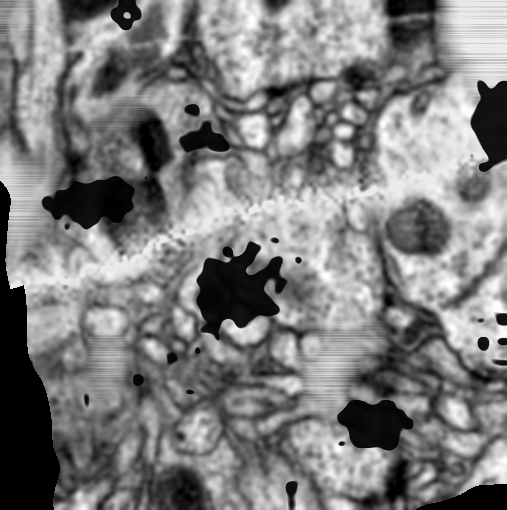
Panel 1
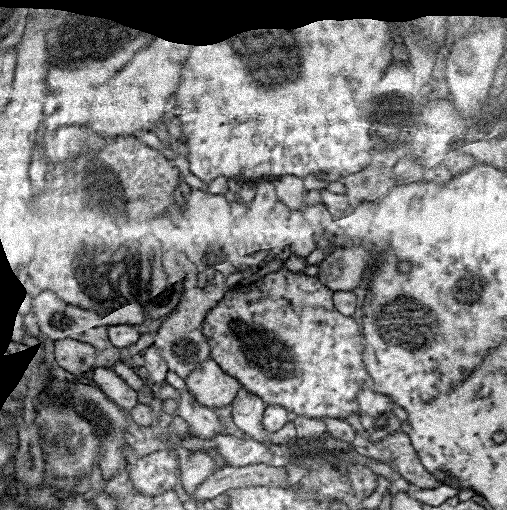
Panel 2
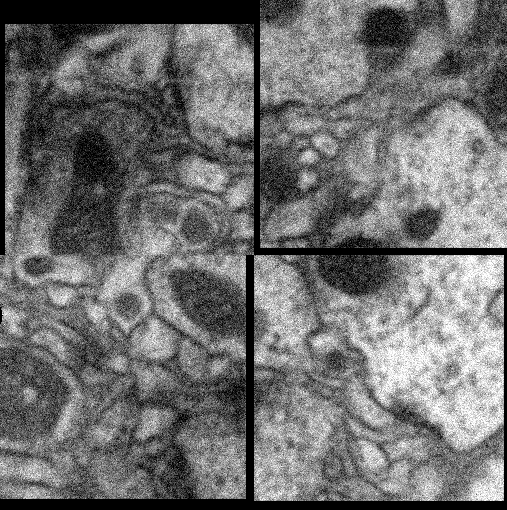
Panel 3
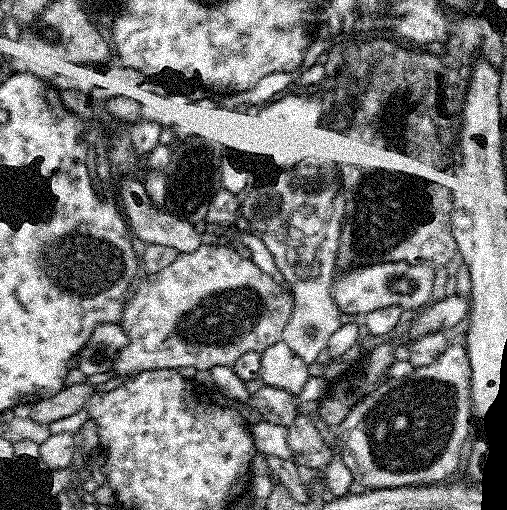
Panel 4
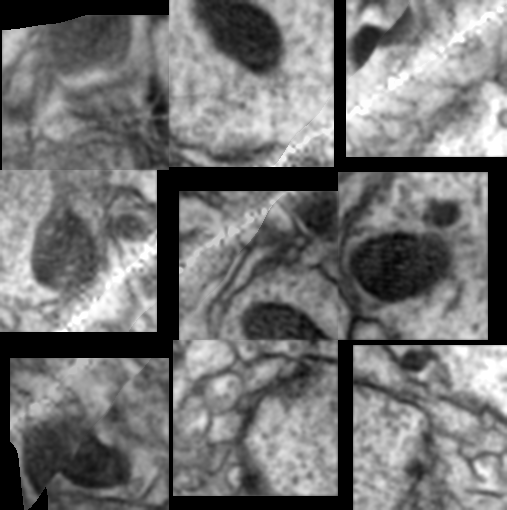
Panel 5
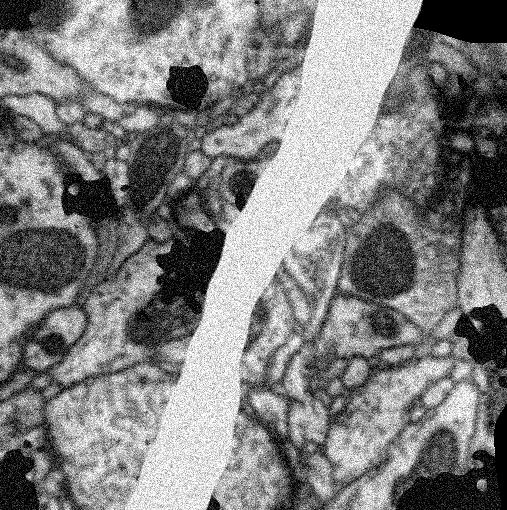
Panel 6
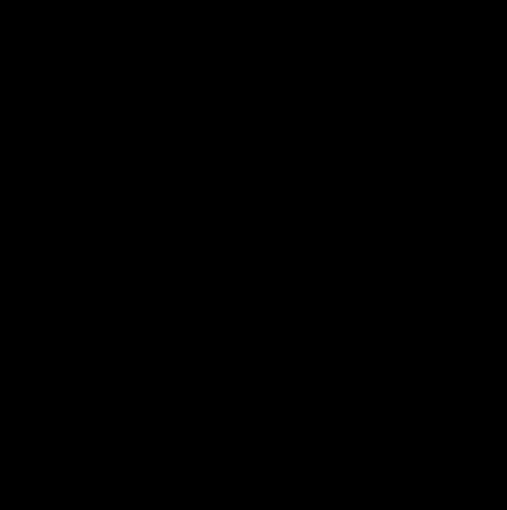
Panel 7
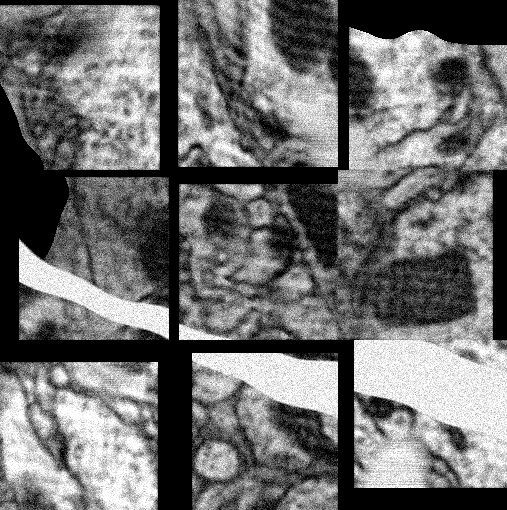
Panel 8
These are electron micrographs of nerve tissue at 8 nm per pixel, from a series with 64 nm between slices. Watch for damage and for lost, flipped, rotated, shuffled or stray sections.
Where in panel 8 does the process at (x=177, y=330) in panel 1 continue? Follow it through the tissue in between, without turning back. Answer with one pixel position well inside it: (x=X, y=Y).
(x=130, y=412)

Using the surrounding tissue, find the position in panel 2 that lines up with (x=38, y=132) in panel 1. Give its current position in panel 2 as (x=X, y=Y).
(x=3, y=175)

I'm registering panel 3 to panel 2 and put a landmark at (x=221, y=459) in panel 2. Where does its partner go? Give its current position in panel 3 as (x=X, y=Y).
(x=172, y=411)

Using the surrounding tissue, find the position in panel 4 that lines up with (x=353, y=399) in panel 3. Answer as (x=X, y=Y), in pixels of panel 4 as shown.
(x=82, y=391)

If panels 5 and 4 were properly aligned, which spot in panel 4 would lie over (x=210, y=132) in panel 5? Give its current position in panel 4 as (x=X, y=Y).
(x=256, y=65)

